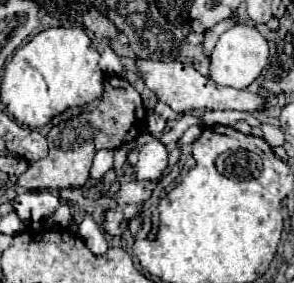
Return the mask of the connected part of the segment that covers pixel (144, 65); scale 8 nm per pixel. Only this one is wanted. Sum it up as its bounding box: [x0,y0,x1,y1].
[137,60,267,112]

